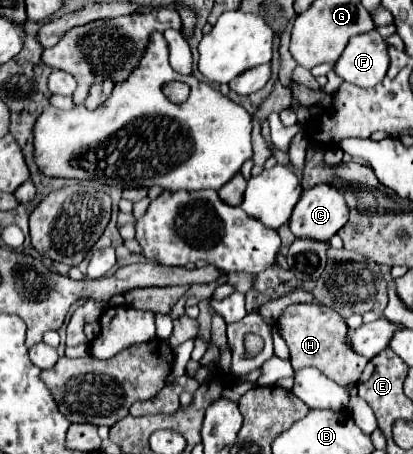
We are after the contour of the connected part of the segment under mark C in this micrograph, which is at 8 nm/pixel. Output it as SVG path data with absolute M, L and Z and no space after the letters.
M317 185L303 191L289 219L289 229L295 237L311 237L329 241L349 219L345 197L333 185Z

